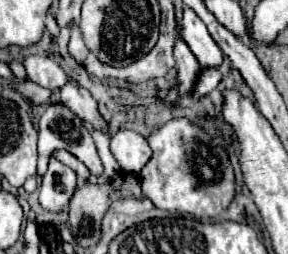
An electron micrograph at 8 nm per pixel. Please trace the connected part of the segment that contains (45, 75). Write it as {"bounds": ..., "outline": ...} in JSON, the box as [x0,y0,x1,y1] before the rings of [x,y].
{"bounds":[23,56,69,90],"outline":[[[27,56],[23,60],[23,66],[27,72],[27,80],[31,80],[47,90],[61,88],[69,78],[63,72],[63,68],[57,64],[57,60],[51,56]]]}

